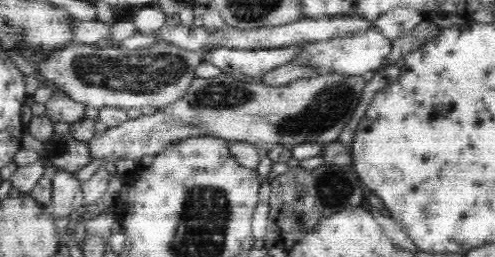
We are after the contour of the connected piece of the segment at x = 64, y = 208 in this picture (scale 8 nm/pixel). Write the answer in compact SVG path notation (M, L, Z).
M57 170L54 174L52 180L52 214L54 218L63 218L64 216L69 216L73 214L73 212L77 210L84 210L85 202L84 202L84 194L81 190L79 181L74 173Z

